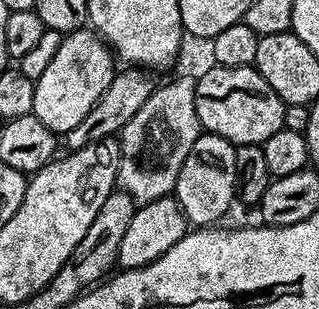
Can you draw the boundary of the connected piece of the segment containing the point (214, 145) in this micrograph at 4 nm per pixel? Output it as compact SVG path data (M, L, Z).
M203 132L193 142L193 150L185 154L185 162L177 174L175 200L181 206L188 225L215 226L219 220L234 205L237 200L237 158L236 145L229 143L225 138L214 136L211 132Z

